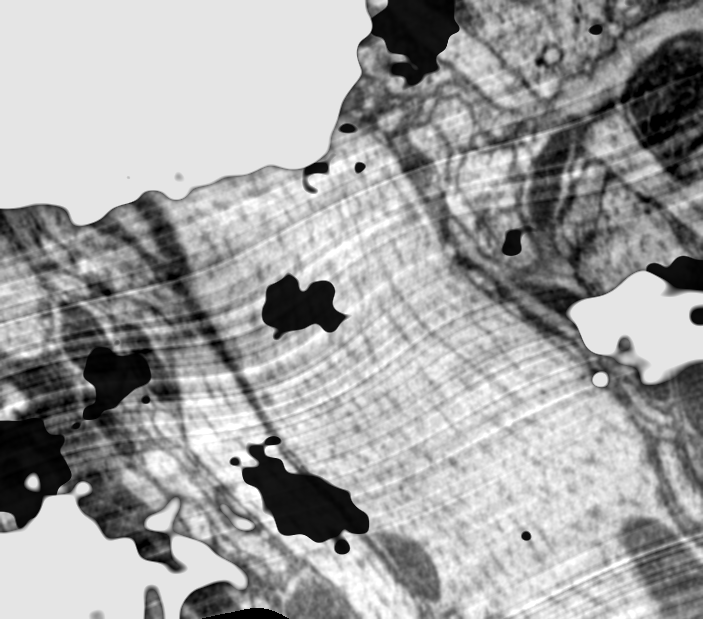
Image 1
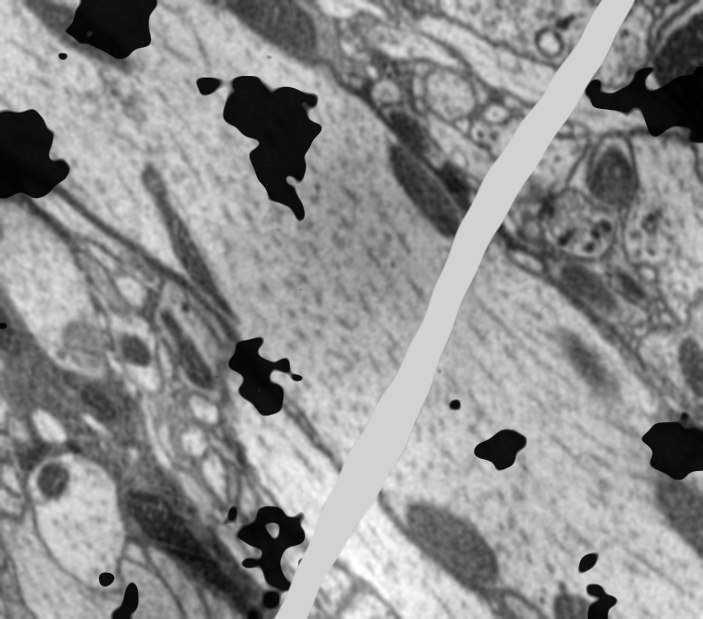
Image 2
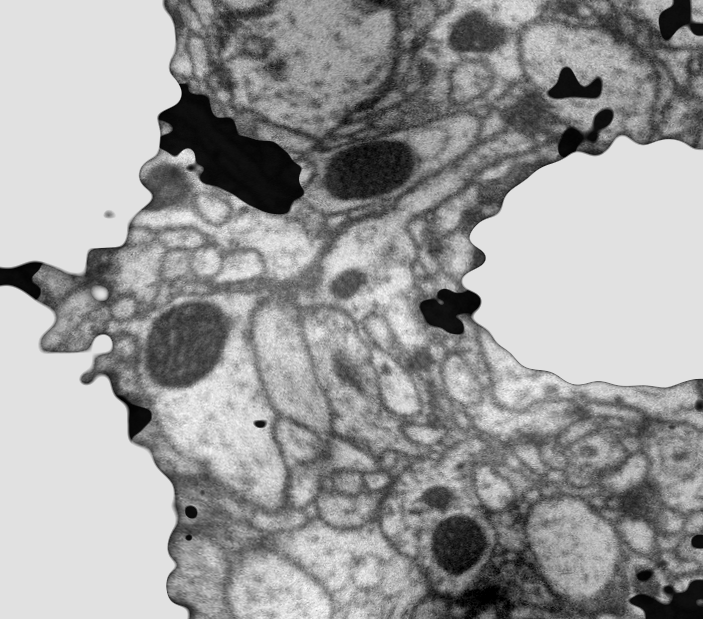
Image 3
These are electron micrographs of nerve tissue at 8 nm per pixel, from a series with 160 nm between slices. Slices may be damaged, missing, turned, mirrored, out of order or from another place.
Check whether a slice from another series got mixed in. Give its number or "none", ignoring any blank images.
3

